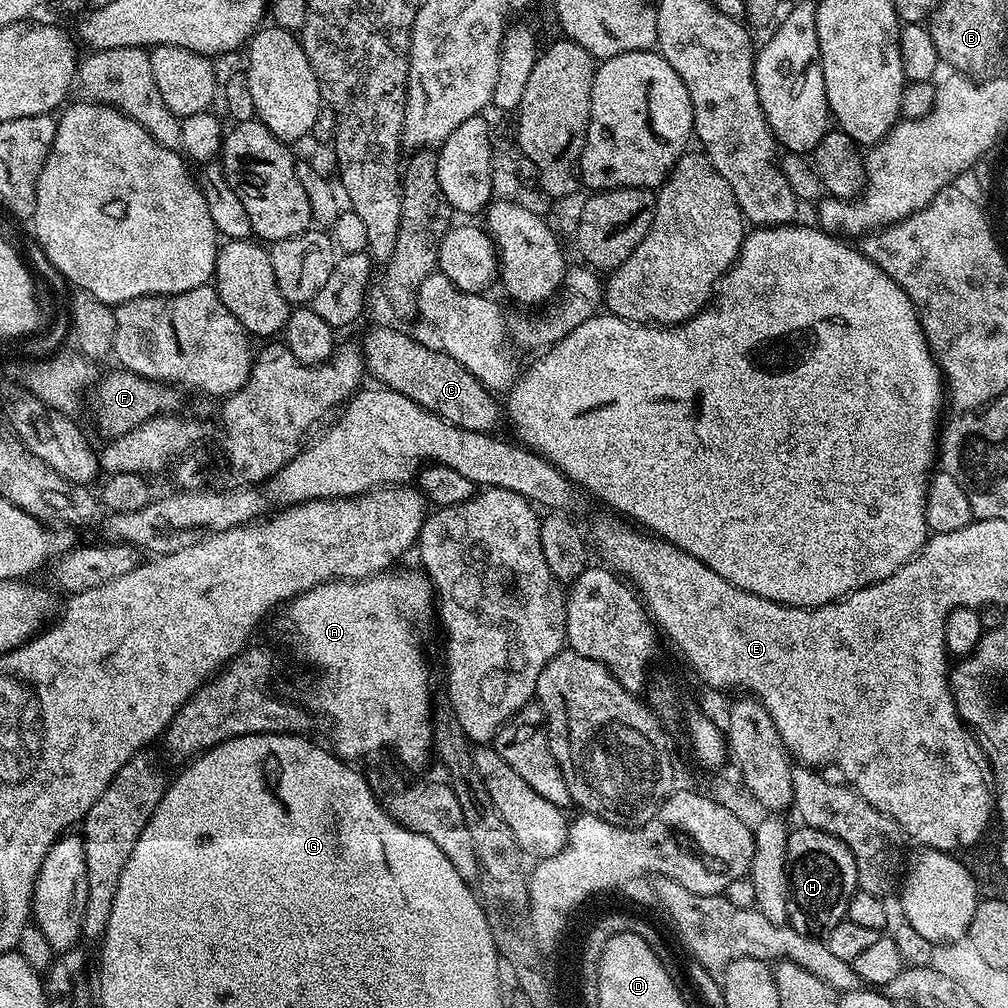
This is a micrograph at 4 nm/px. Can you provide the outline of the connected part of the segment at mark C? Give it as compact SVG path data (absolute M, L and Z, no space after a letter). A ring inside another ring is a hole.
M372 328L362 343L364 367L376 379L373 381L402 393L448 423L462 430L495 433L500 420L502 424L501 401L499 404L489 388L474 378L466 366L450 358L447 352L433 348L419 344L414 337L396 328Z

